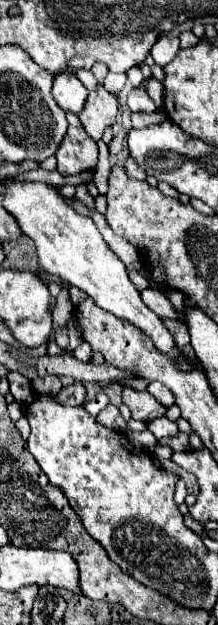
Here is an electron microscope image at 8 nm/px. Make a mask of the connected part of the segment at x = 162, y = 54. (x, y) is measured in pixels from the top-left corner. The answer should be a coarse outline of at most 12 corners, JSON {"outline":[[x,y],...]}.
{"outline":[[173,34],[159,38],[151,56],[167,66],[179,52],[179,38]]}

